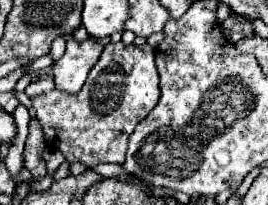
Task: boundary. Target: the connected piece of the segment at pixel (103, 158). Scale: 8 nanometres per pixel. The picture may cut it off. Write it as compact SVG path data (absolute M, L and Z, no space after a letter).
M108 43L98 59L98 63L88 73L84 87L76 95L58 93L56 89L32 99L36 119L44 129L46 143L62 151L70 165L82 163L86 167L96 167L100 163L124 163L124 153L128 145L128 137L134 127L154 109L160 99L160 77L154 63L154 49L150 45L124 45L124 43Z

